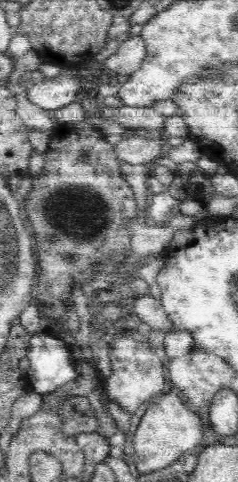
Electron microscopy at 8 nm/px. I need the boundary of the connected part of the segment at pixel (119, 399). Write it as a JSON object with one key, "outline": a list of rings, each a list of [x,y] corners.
{"outline":[[[128,331],[120,335],[109,348],[111,375],[107,380],[107,397],[110,403],[121,406],[130,416],[143,402],[159,395],[164,388],[164,366],[156,352],[136,341]]]}

